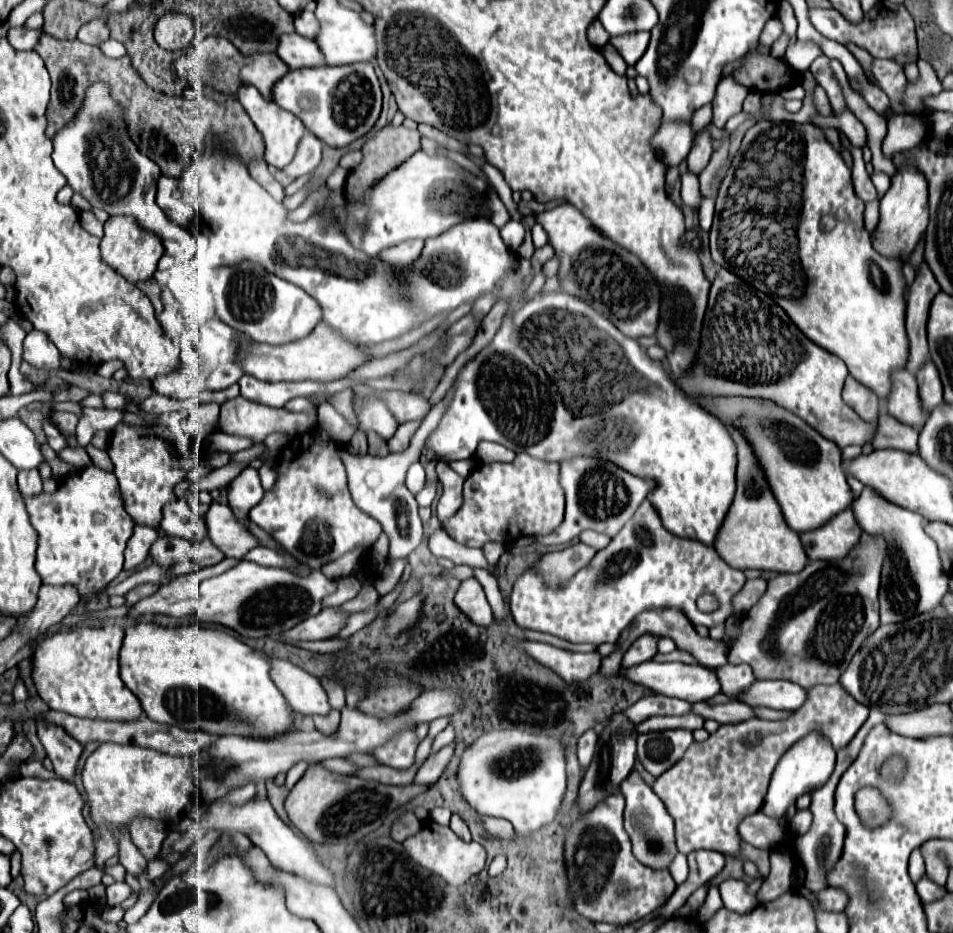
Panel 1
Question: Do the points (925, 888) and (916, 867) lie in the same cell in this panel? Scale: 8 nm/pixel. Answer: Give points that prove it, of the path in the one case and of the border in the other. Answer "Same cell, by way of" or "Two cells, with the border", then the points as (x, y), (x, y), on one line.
Two cells, with the border (916, 883), (919, 882), (919, 880), (921, 880), (921, 878), (924, 875), (926, 875)

